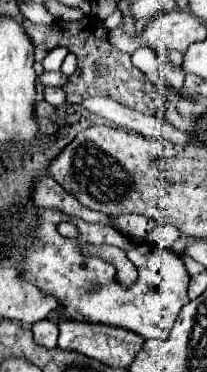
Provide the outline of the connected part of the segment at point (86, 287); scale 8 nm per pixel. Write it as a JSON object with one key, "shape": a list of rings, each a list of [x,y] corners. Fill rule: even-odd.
{"shape":[[[42,209],[42,219],[38,221],[36,229],[36,241],[34,249],[28,253],[24,265],[20,267],[20,275],[30,281],[38,283],[38,287],[46,295],[54,295],[66,315],[70,319],[78,321],[92,321],[92,323],[106,323],[114,327],[124,327],[130,331],[136,331],[144,339],[156,337],[156,339],[168,339],[170,327],[174,325],[182,305],[186,305],[190,299],[186,295],[188,287],[188,273],[184,269],[184,263],[172,255],[166,249],[150,249],[150,243],[134,243],[126,237],[122,237],[112,227],[104,225],[90,225],[82,219],[64,215],[60,211]],[[60,223],[74,223],[78,227],[78,237],[62,237],[58,233]],[[78,243],[108,243],[116,245],[126,251],[128,259],[138,269],[138,279],[132,285],[122,285],[116,281],[116,267],[96,259],[96,257],[82,257],[78,251]],[[98,285],[102,285],[98,289]]]}

